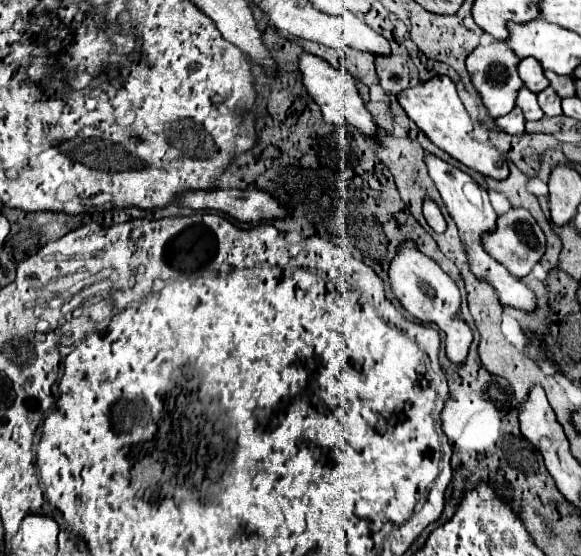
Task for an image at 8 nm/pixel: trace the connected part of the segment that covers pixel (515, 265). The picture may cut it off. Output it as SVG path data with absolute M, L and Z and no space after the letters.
M512 207L508 213L498 215L496 231L492 231L492 235L484 235L484 249L488 251L488 255L492 255L498 263L502 263L514 277L528 275L532 265L540 261L544 247L546 247L544 233L538 227L536 219L526 209Z

